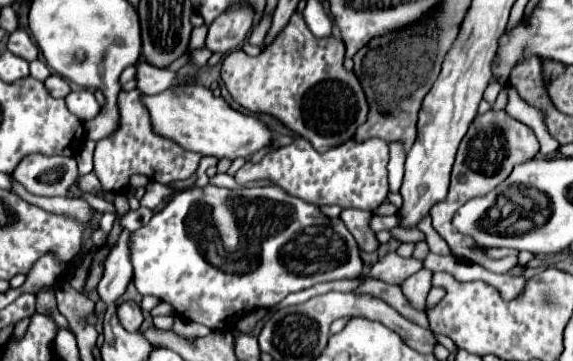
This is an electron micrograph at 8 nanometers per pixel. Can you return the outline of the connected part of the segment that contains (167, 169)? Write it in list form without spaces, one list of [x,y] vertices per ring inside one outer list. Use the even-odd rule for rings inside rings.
[[[137,88],[131,92],[121,92],[121,96],[119,96],[119,108],[121,108],[119,130],[111,138],[99,140],[95,146],[93,172],[105,190],[121,192],[123,188],[129,186],[131,174],[145,174],[149,180],[155,180],[161,184],[169,184],[173,180],[185,180],[197,170],[197,164],[201,160],[201,156],[197,156],[197,152],[187,152],[181,146],[173,144],[173,140],[167,140],[165,136],[161,136],[153,130],[149,110],[141,102],[141,96],[143,96],[143,92]]]

